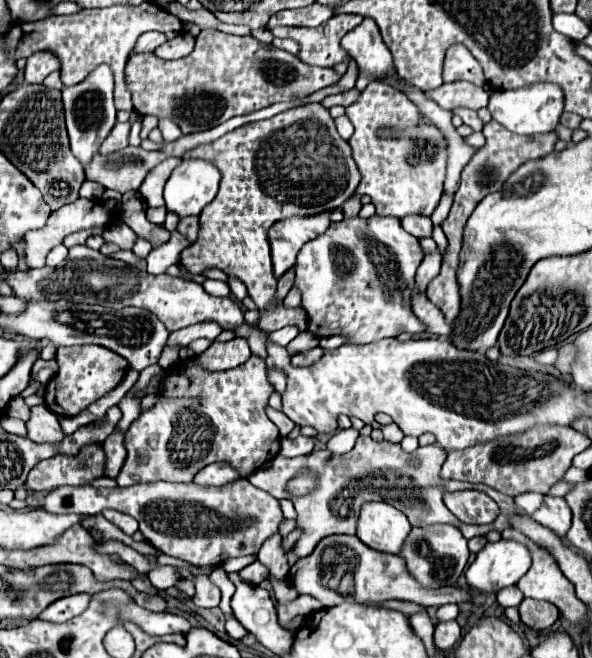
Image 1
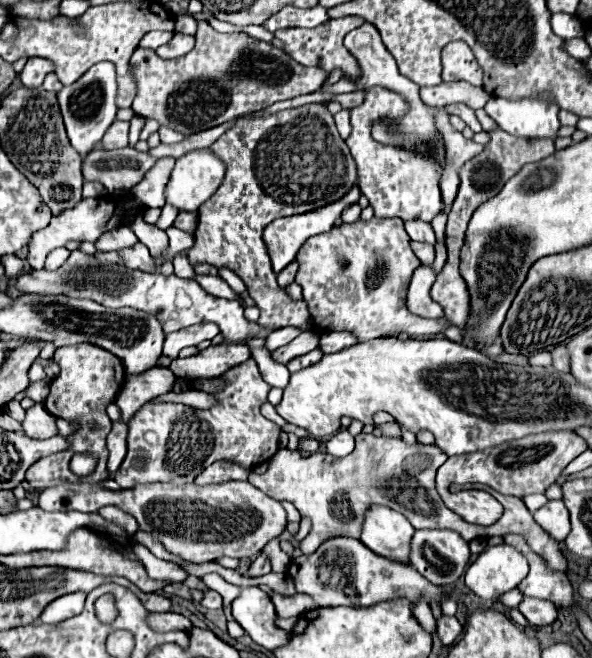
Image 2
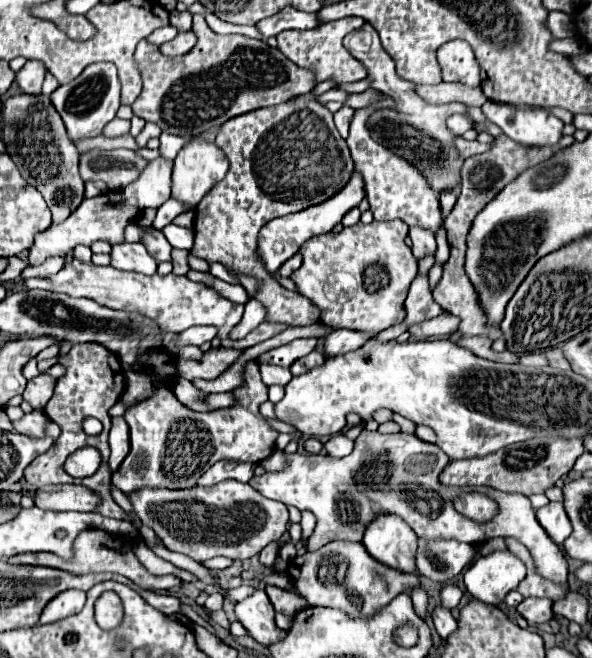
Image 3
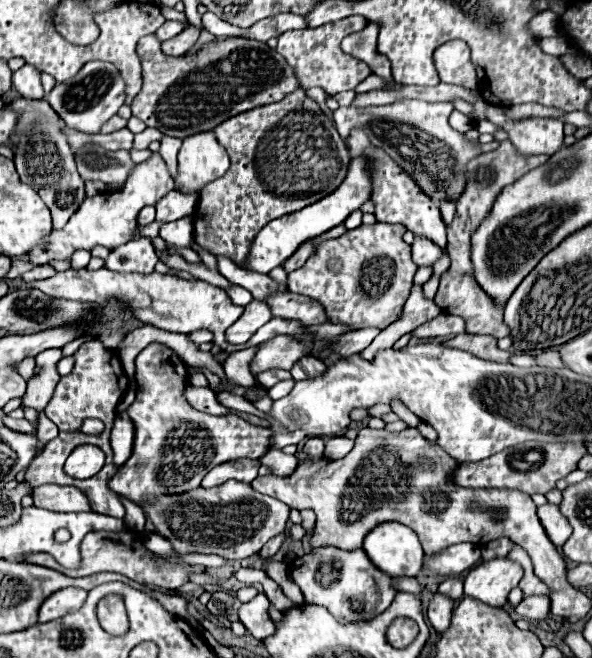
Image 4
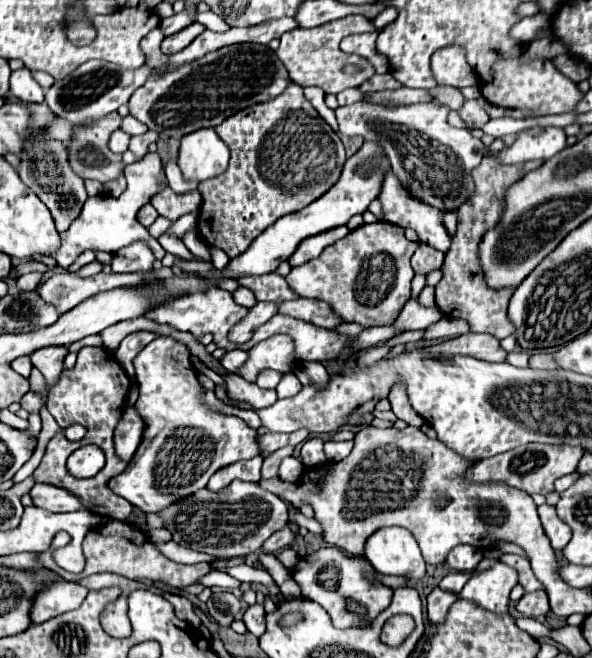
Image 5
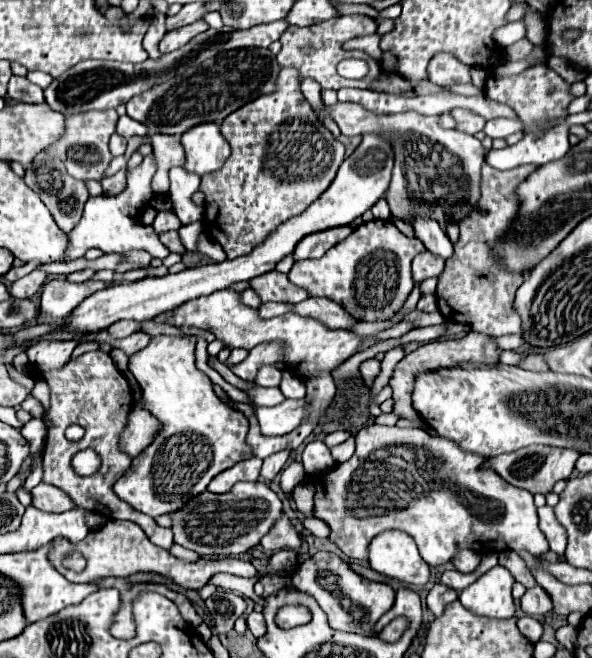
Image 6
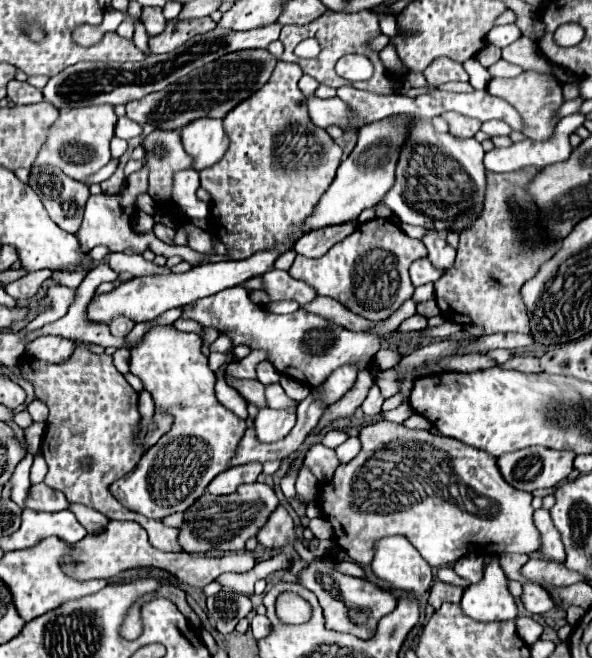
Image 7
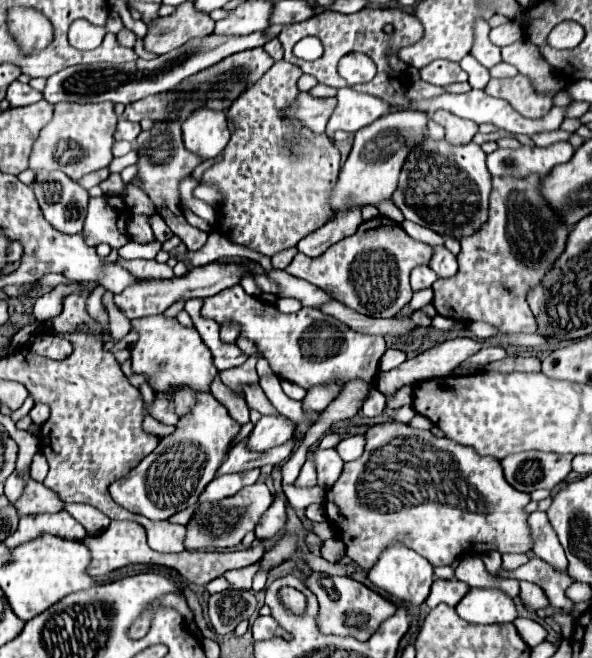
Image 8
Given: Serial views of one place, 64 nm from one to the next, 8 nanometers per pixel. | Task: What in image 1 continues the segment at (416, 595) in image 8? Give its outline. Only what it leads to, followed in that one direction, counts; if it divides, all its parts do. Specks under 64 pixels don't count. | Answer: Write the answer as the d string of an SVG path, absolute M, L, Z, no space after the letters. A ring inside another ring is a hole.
M366 502L358 518L356 536L372 550L400 554L404 536L410 532L408 518L386 502Z

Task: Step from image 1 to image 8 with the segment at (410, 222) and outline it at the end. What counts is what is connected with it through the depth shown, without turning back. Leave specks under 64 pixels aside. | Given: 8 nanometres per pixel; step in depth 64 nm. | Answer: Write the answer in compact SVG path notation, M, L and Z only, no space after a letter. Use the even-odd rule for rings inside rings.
M422 264L422 266L416 266L412 270L412 276L410 276L410 284L412 284L412 290L422 290L422 288L430 288L434 282L438 280L436 272L432 272L430 266Z

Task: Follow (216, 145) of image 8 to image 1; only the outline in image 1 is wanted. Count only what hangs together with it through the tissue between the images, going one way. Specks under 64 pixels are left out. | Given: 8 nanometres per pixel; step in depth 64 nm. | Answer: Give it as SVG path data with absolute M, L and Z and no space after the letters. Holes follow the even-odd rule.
M184 160L164 188L166 208L180 218L200 216L202 208L216 196L218 182L220 172L212 164L204 160Z

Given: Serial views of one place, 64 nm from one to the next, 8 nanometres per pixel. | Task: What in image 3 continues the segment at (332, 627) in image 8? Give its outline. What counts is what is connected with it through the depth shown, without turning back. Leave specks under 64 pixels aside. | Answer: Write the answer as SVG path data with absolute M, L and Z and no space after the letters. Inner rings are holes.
M346 540L328 542L316 552L306 552L304 556L294 558L292 578L294 586L310 602L310 606L340 608L352 616L374 614L398 594L404 594L410 588L420 586L418 574L408 574L388 568L378 560L372 560L372 556L368 556L368 550L360 542L346 542Z

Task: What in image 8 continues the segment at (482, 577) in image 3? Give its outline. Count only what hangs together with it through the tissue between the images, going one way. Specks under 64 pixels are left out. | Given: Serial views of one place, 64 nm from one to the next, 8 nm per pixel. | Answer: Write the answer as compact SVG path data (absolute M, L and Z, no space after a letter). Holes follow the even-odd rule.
M488 552L488 554L484 556L484 564L486 564L486 570L488 570L490 574L498 574L500 564L502 564L500 552ZM470 588L456 610L470 624L506 624L518 618L514 600L494 588Z

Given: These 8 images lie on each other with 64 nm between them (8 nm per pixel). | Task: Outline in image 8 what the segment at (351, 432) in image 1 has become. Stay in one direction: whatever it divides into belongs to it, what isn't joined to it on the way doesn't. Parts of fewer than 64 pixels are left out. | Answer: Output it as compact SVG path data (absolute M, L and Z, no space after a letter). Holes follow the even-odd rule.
M356 435L343 439L342 442L336 446L336 450L338 450L338 454L340 454L340 458L342 458L344 462L352 462L352 460L356 460L356 458L362 456L362 452L365 450L365 444L364 436Z

